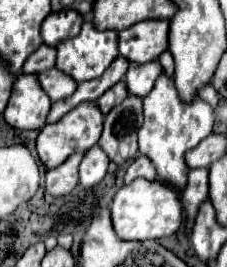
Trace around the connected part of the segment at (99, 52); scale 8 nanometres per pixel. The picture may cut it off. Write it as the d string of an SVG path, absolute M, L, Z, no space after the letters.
M83 22L79 36L57 46L55 68L73 76L77 82L85 82L99 78L117 56L117 32L101 32L93 22Z

